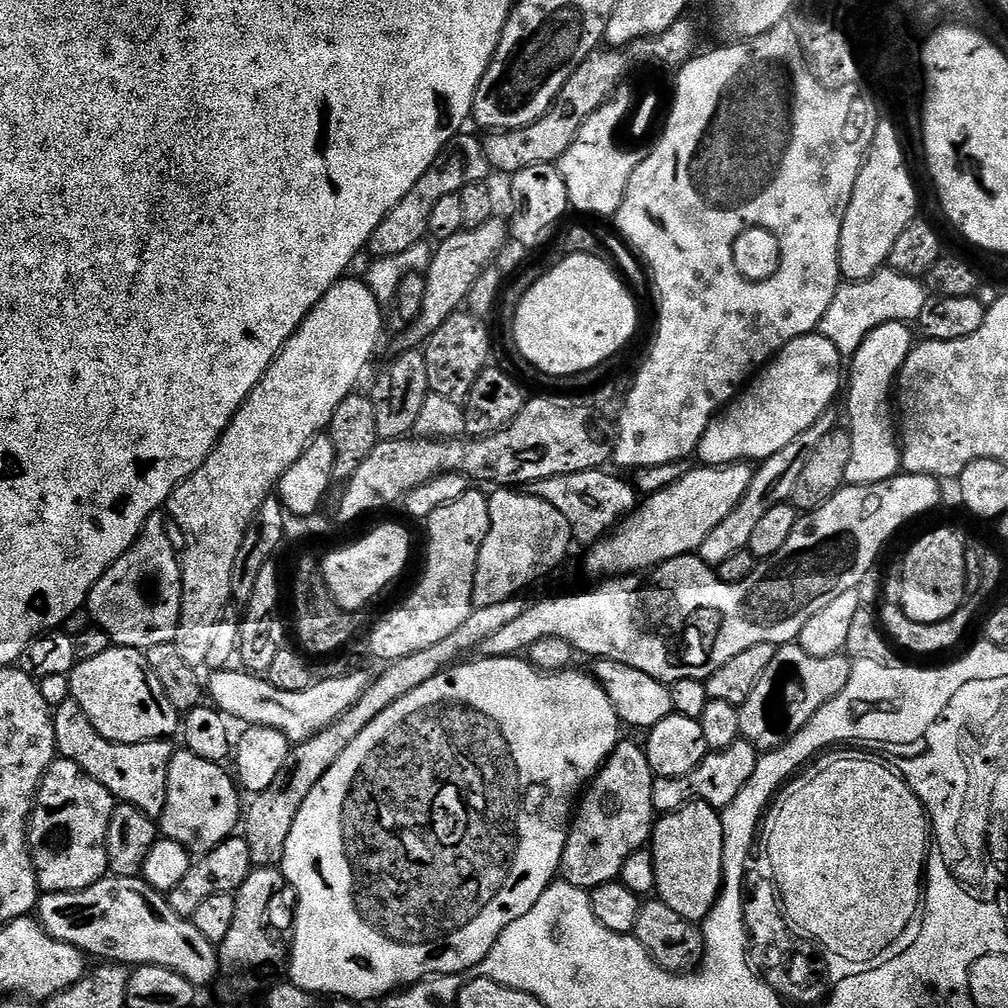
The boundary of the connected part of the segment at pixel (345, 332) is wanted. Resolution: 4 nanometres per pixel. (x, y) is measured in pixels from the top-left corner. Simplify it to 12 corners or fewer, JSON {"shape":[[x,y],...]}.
{"shape":[[345,278],[172,492],[175,644],[203,669],[238,546],[357,391],[384,312]]}

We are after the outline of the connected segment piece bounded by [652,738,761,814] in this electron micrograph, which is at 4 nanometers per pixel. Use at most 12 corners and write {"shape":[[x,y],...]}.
{"shape":[[739,738],[709,751],[688,776],[659,777],[657,813],[687,804],[723,810],[742,794],[761,753]]}

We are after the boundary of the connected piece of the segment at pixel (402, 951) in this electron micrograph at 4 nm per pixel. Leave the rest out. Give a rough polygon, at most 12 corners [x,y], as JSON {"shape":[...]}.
{"shape":[[476,658],[310,790],[286,972],[479,969],[622,739],[595,676]]}

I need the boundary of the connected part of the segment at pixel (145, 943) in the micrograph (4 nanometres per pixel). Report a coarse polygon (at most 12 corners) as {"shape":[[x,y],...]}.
{"shape":[[140,876],[45,892],[55,940],[197,990],[217,945]]}

